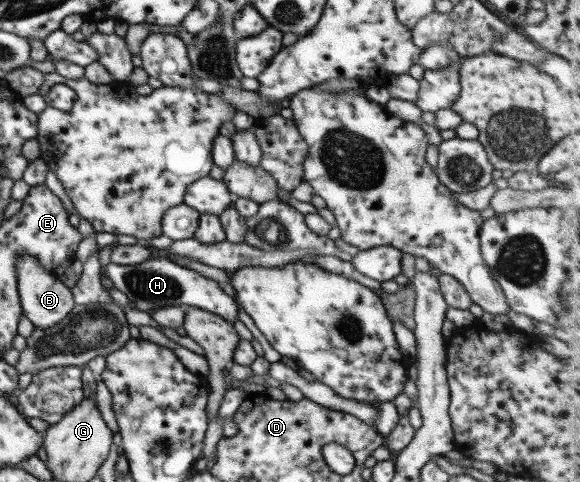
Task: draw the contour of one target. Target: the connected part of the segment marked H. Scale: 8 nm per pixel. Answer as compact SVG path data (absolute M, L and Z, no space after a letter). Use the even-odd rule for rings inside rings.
M153 258L138 265L108 263L103 273L112 280L118 291L126 294L128 301L135 301L140 311L151 313L160 307L190 306L214 313L232 325L239 319L237 301L227 295L219 283L203 277L196 271L181 267L168 258Z

